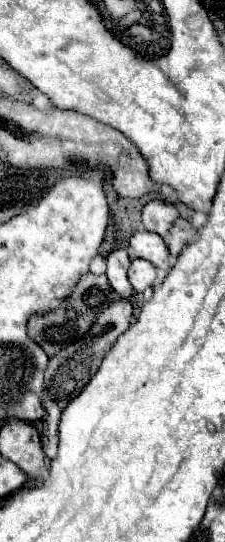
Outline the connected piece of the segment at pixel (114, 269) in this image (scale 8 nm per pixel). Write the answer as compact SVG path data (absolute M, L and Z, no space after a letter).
M113 250L109 256L107 256L107 278L109 278L109 284L113 286L113 290L125 298L125 300L131 300L135 296L133 292L133 286L129 284L127 280L127 270L129 270L129 256L125 250Z

